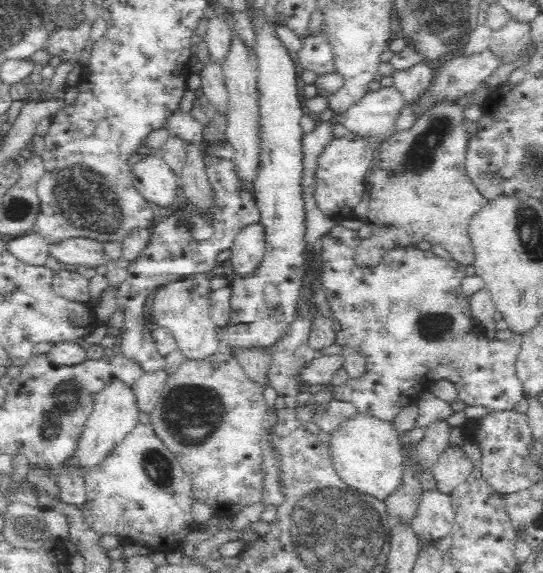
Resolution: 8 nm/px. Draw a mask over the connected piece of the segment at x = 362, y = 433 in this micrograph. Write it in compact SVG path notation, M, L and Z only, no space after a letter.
M350 414L328 432L328 453L337 475L353 489L376 498L390 496L402 476L402 444L391 421L372 414Z

